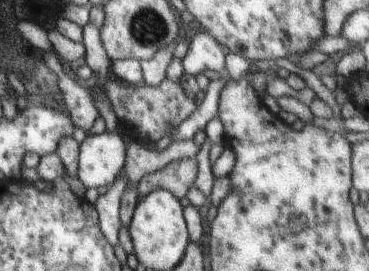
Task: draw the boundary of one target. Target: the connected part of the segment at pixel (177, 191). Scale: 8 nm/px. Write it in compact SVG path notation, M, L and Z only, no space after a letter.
M195 157L172 161L162 169L142 177L142 181L138 183L137 187L138 200L146 197L148 193L156 191L156 189L168 190L176 199L180 200L182 197L186 197L188 189L192 187L197 171L198 160Z

